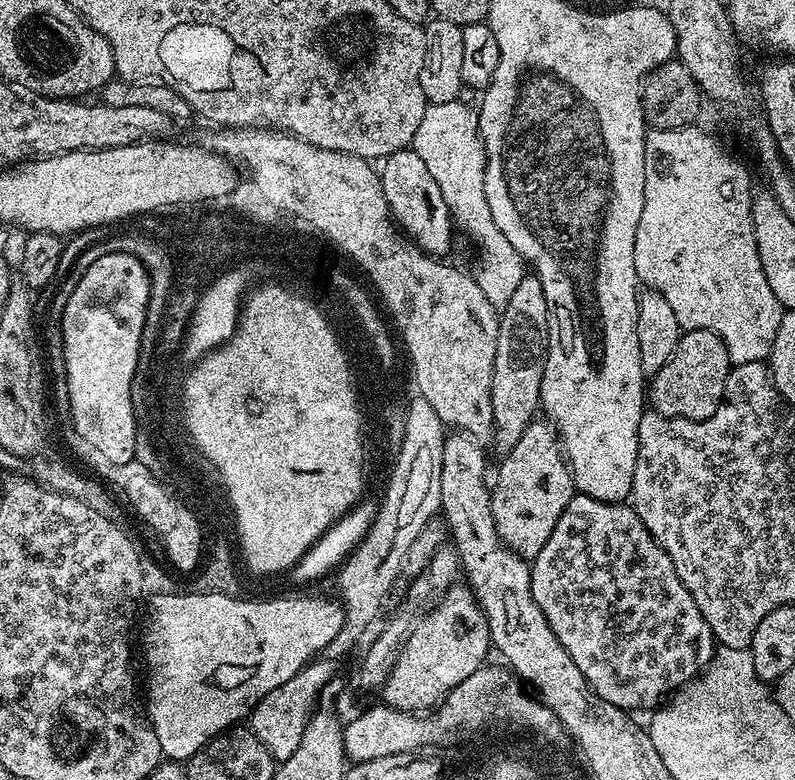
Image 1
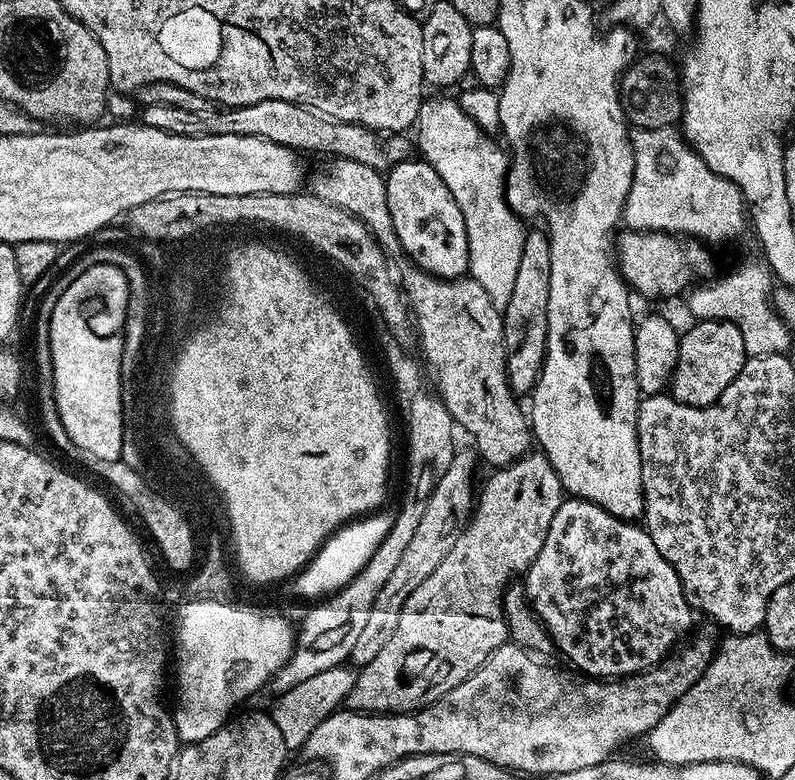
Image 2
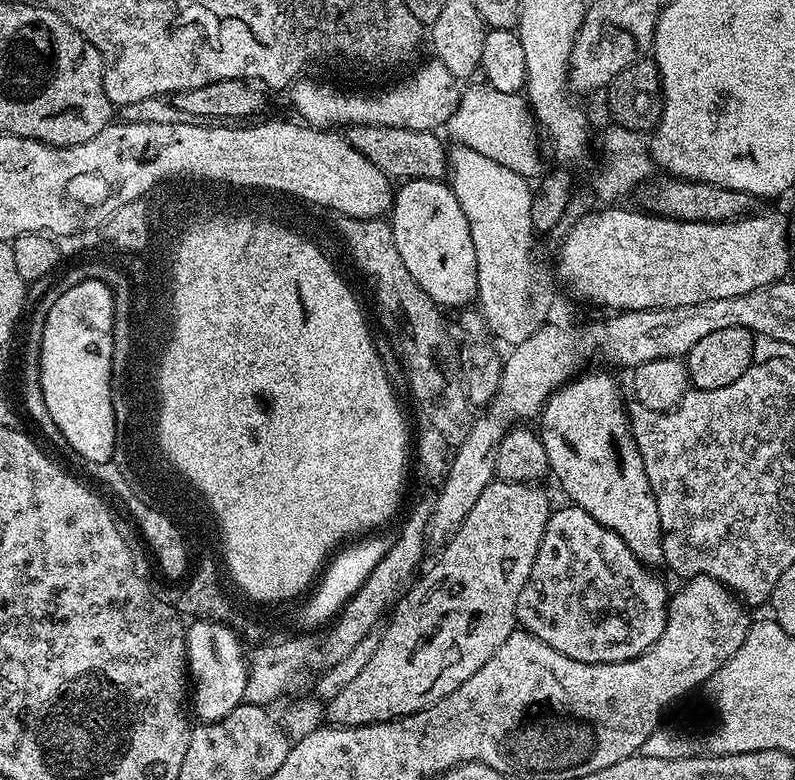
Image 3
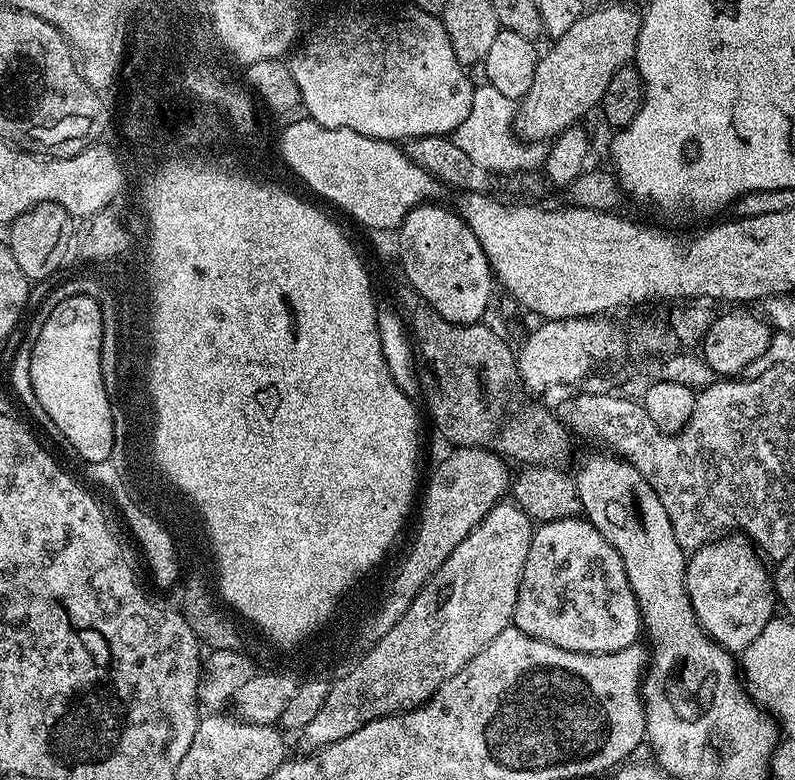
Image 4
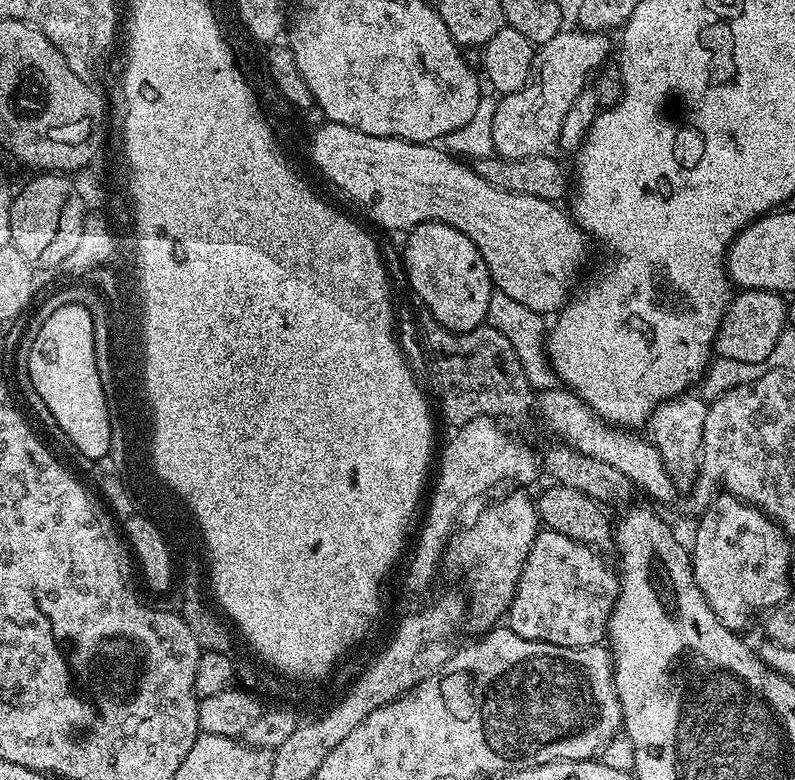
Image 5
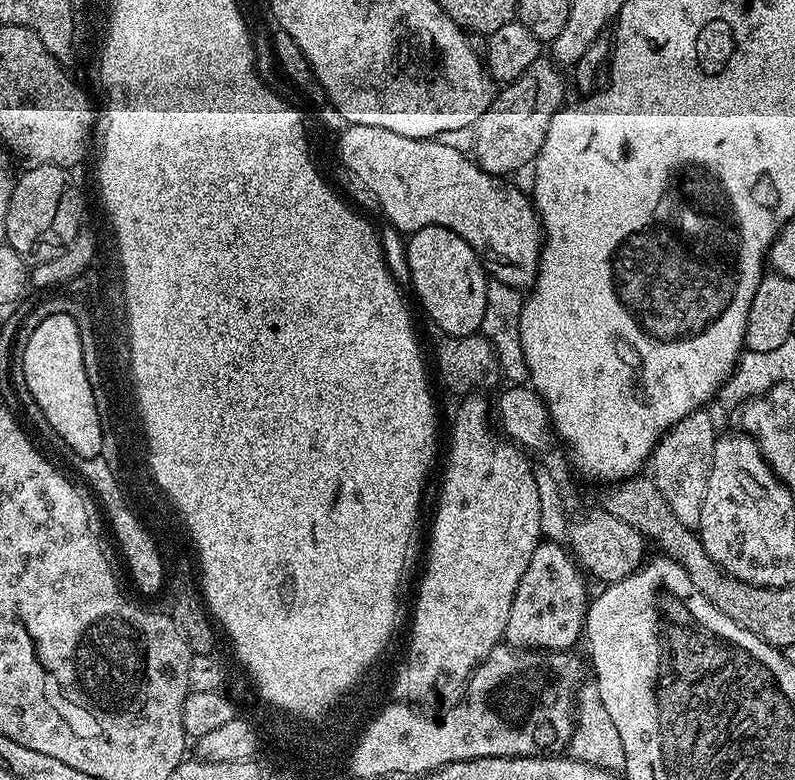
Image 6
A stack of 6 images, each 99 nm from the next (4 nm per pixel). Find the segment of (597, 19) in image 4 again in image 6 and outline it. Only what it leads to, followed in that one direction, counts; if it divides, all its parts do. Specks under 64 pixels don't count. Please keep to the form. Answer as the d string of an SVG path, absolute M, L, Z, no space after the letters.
M541 56L519 78L497 91L490 107L474 122L474 159L480 169L492 176L508 178L511 172L535 161L546 130L550 130L552 115L565 103L564 82L558 71L551 59Z

